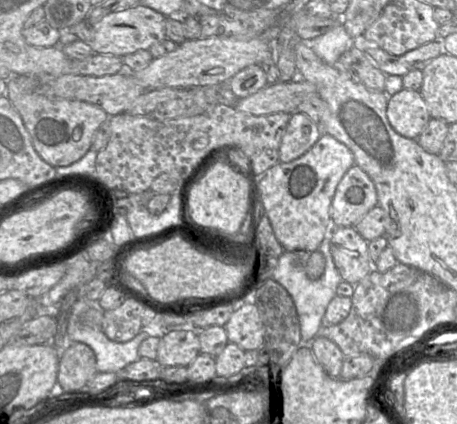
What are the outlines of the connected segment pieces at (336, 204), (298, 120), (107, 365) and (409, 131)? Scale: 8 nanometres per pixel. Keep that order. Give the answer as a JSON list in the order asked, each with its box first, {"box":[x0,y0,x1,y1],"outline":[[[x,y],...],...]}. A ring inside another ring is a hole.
[{"box":[330,166,378,227],"outline":[[[359,166],[347,170],[337,185],[330,207],[333,227],[354,226],[378,205],[375,185]]]},{"box":[279,111,322,162],"outline":[[[295,111],[282,137],[279,149],[279,161],[291,162],[306,153],[322,136],[319,124],[306,114]]]},{"box":[67,297,149,373],"outline":[[[79,297],[73,304],[68,317],[67,344],[79,342],[88,345],[95,353],[98,373],[117,373],[138,360],[139,346],[149,336],[145,330],[141,330],[130,341],[115,342],[110,340],[101,329],[83,324],[81,314],[96,303]]]},{"box":[386,88,431,139],"outline":[[[405,88],[389,96],[386,114],[392,128],[410,139],[416,139],[431,119],[419,90]]]}]

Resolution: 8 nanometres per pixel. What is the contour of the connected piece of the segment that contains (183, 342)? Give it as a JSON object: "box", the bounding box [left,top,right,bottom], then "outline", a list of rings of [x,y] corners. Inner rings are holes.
{"box":[156,330,199,367],"outline":[[[175,330],[160,338],[156,360],[162,367],[187,367],[199,354],[198,333],[190,330]]]}

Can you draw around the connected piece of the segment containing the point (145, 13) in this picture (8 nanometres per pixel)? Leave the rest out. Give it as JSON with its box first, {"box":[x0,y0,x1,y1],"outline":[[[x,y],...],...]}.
{"box":[89,4,167,57],"outline":[[[139,4],[135,7],[122,11],[112,12],[93,27],[93,38],[89,45],[95,54],[107,54],[123,57],[138,50],[149,50],[149,48],[166,39],[165,22],[167,17],[152,8]]]}

